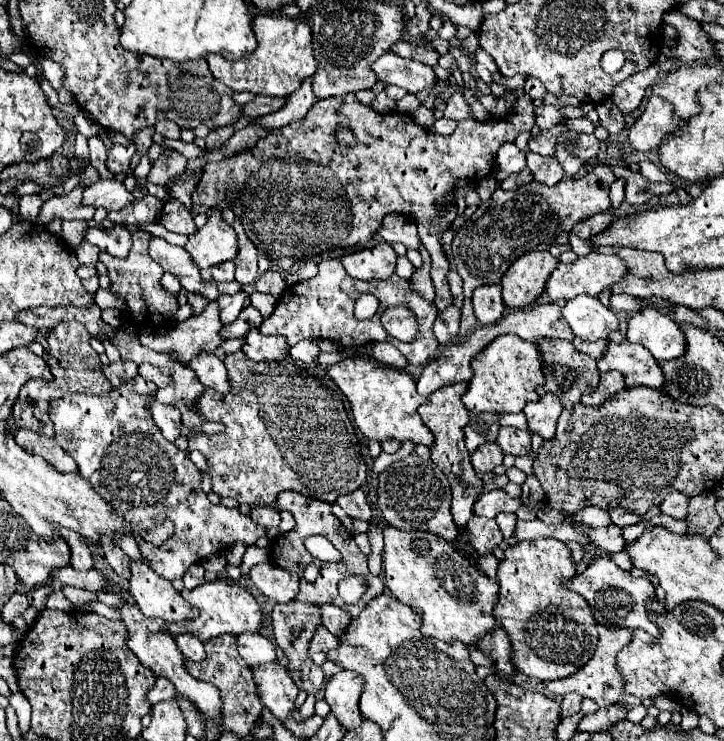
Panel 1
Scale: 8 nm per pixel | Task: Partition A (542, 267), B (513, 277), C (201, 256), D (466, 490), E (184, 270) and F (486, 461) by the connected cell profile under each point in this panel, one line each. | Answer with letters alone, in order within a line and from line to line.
A B
C
D
E
F

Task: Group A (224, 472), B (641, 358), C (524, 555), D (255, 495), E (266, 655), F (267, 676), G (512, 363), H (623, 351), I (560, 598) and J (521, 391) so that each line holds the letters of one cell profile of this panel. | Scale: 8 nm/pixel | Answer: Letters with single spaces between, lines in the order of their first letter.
A D
B H
C I
E
F
G J

